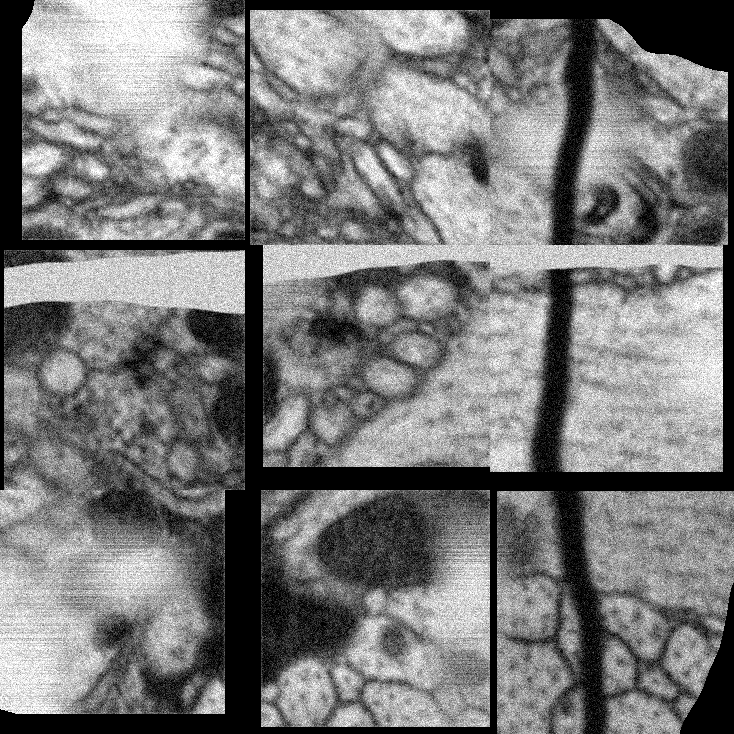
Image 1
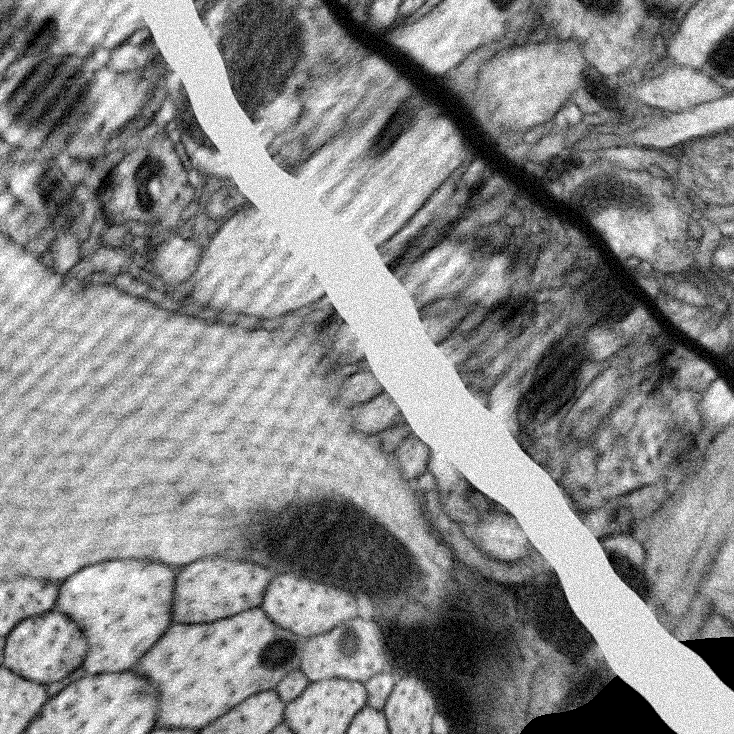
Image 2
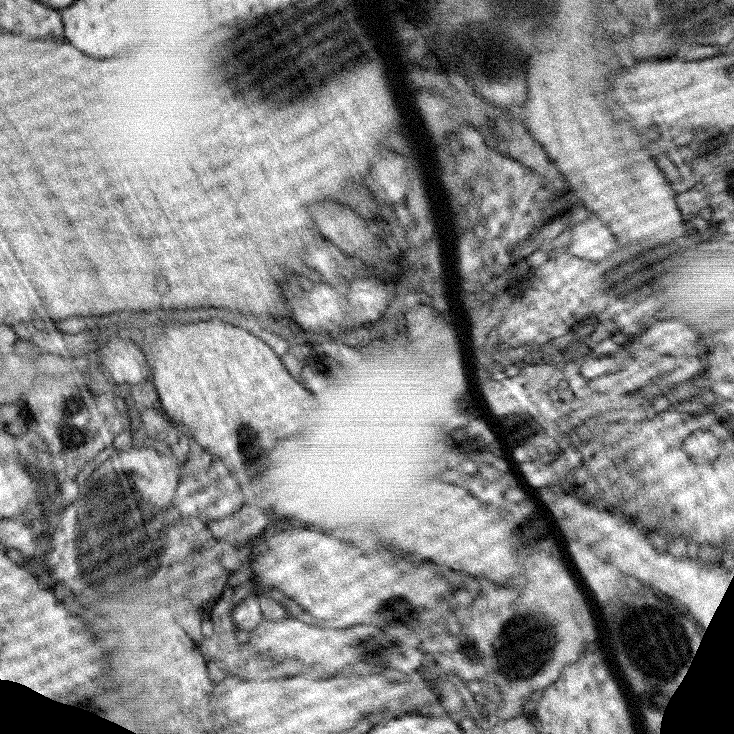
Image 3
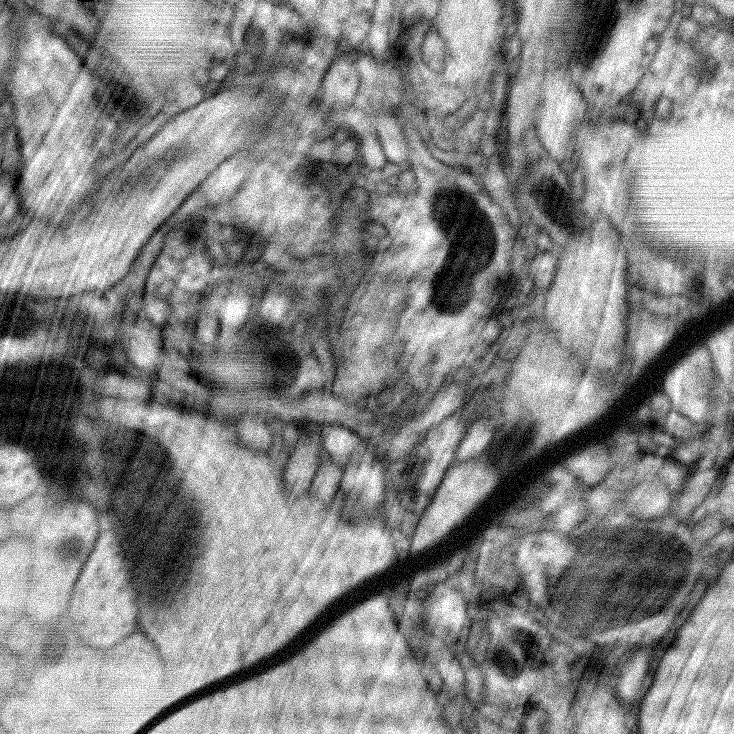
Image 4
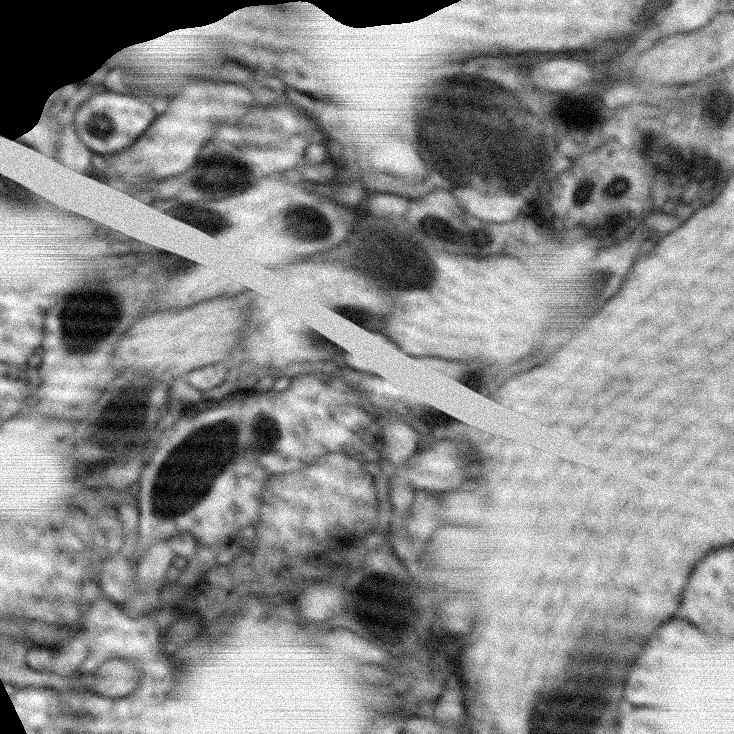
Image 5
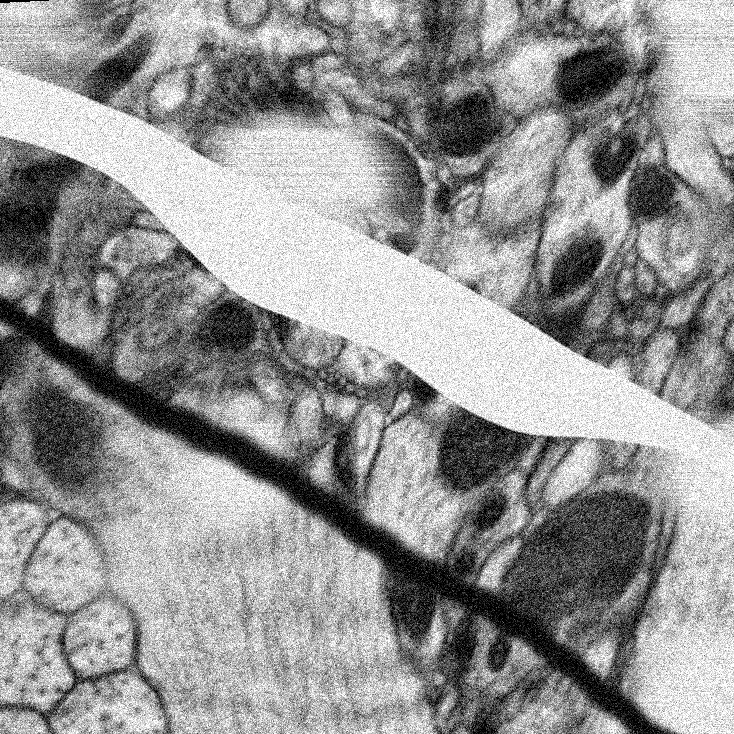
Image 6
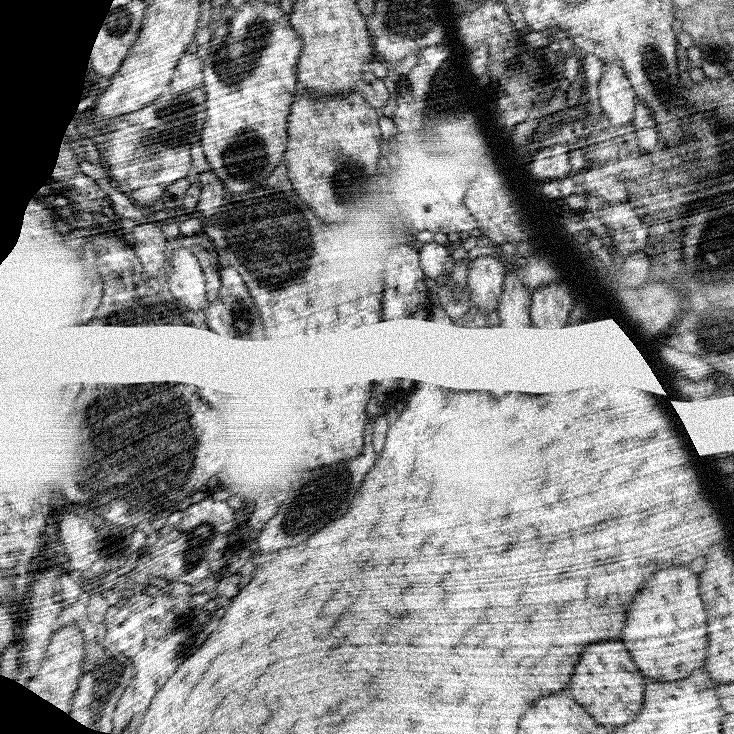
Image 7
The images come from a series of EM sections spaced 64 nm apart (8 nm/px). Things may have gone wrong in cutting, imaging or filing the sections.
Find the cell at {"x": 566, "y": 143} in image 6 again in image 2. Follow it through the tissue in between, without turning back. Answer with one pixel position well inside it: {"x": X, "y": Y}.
{"x": 525, "y": 85}

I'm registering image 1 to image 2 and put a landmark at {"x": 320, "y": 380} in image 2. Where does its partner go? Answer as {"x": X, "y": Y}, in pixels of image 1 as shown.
{"x": 454, "y": 338}

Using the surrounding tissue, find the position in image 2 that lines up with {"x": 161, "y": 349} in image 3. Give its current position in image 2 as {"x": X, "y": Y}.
{"x": 211, "y": 281}

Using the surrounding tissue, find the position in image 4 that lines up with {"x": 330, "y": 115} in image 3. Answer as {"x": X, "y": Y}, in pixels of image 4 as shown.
{"x": 219, "y": 490}

